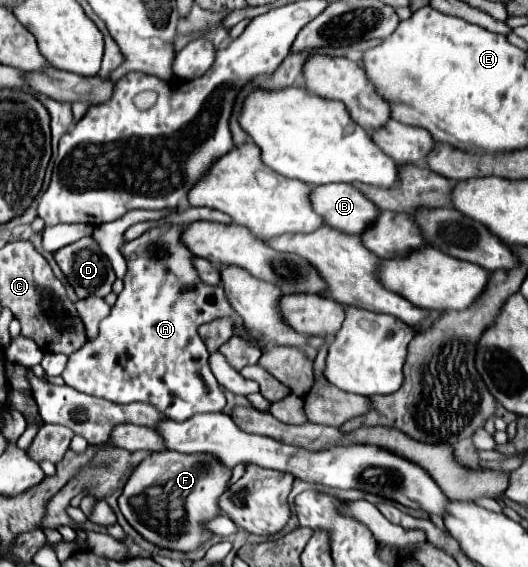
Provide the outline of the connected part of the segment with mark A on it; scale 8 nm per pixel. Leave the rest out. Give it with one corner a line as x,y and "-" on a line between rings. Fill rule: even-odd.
162,224
146,230
142,236
122,244
122,256
128,262
128,272
124,276
124,290
118,294
112,312
102,320
100,334
96,340
84,344
78,352
68,356
66,370
62,378
68,386
106,398
118,404
130,402
148,402
154,404
170,420
184,422
200,412
222,412
226,406
224,390
214,378
204,342
198,338
198,326
212,322
216,318
232,316
234,310
224,298
222,286
208,286
200,282
200,276
194,268
194,256
182,242
184,224

